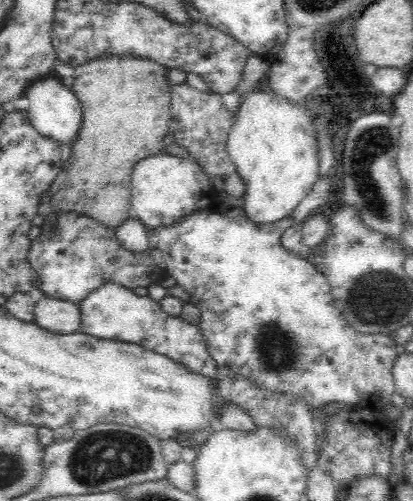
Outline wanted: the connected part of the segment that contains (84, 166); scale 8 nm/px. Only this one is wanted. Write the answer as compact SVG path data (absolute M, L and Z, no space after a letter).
M112 55L91 60L75 68L69 83L82 107L82 122L71 144L70 160L57 174L49 188L50 204L54 211L74 212L89 216L108 230L115 232L129 216L131 179L137 162L164 151L164 136L169 134L171 121L168 68L153 60L134 55Z

